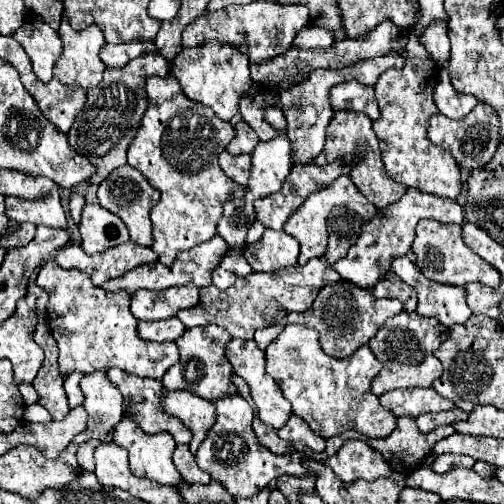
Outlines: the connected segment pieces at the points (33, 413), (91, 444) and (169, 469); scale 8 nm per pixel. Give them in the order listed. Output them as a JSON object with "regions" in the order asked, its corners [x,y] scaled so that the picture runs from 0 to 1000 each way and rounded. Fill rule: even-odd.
{"regions":[[[[67,800],[50,810],[48,833],[63,839],[89,839],[101,835],[101,823],[83,804]]],[[[181,871],[181,875],[165,879],[165,883],[153,891],[153,911],[157,911],[157,923],[161,923],[169,935],[185,935],[185,931],[188,931],[185,891],[188,891],[196,879],[200,879],[196,871]]],[[[244,827],[228,847],[224,879],[256,895],[256,923],[264,942],[296,946],[323,962],[343,962],[359,950],[339,915],[347,875],[335,859],[292,863],[272,847],[272,839],[264,839],[264,831]]]]}

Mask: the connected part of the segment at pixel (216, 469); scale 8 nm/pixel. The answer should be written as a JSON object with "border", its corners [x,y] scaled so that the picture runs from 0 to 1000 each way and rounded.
{"border":[[[454,784],[427,796],[427,843],[387,899],[391,923],[411,935],[423,954],[438,958],[462,986],[502,986],[558,942],[621,942],[601,927],[597,899],[542,903],[534,891],[518,887],[498,851],[498,831],[502,812],[478,784]]]}

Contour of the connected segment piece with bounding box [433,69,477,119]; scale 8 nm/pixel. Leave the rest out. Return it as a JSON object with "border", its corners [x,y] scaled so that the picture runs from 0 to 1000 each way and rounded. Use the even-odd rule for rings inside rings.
{"border":[[[883,137],[871,141],[871,157],[863,169],[859,192],[863,192],[863,208],[867,208],[871,224],[879,224],[883,232],[895,232],[895,236],[919,236],[946,208],[942,192],[915,188],[899,177]]]}

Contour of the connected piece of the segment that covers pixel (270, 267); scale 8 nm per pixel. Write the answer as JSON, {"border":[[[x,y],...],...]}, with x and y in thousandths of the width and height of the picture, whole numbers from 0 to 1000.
{"border":[[[526,454],[522,470],[482,494],[482,510],[502,530],[502,538],[550,538],[558,530],[589,526],[593,482],[565,458]]]}

